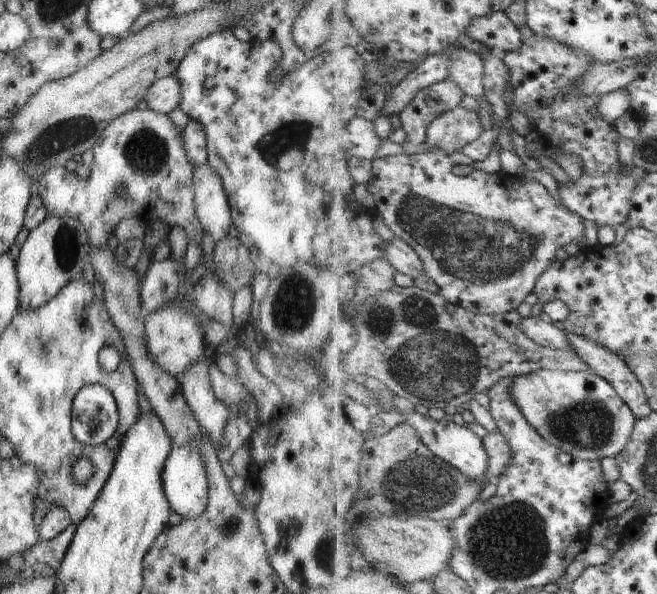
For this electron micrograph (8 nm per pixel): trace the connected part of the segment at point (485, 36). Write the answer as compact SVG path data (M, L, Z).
M505 12L475 18L475 22L471 22L471 28L467 30L467 36L501 55L519 50L523 46L524 37Z

